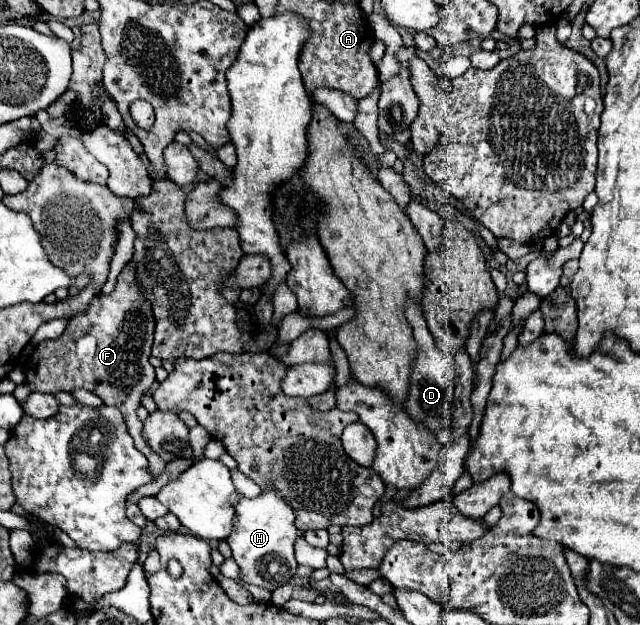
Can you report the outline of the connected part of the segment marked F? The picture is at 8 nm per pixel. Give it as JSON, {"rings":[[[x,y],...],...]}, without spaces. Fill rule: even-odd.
{"rings":[[[128,261],[122,269],[122,273],[118,275],[116,287],[110,295],[98,295],[92,299],[90,309],[84,315],[76,315],[68,321],[64,333],[52,341],[42,341],[34,353],[28,359],[26,365],[26,383],[30,385],[32,391],[38,393],[58,393],[58,391],[72,391],[72,389],[88,389],[94,395],[98,395],[104,405],[114,405],[122,411],[126,425],[128,425],[128,433],[132,435],[136,447],[148,457],[150,461],[150,471],[160,475],[166,467],[166,461],[156,455],[152,449],[142,439],[142,421],[136,415],[136,409],[140,407],[140,397],[144,393],[150,391],[150,385],[156,381],[154,375],[154,367],[150,365],[150,347],[152,347],[152,339],[154,339],[154,315],[152,315],[152,303],[144,297],[144,293],[140,291],[138,283],[136,283],[136,265],[132,261]]]}

